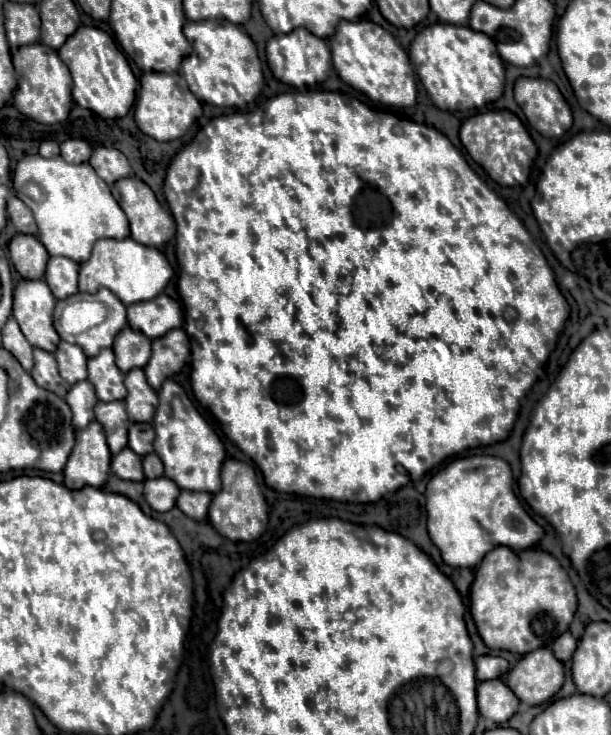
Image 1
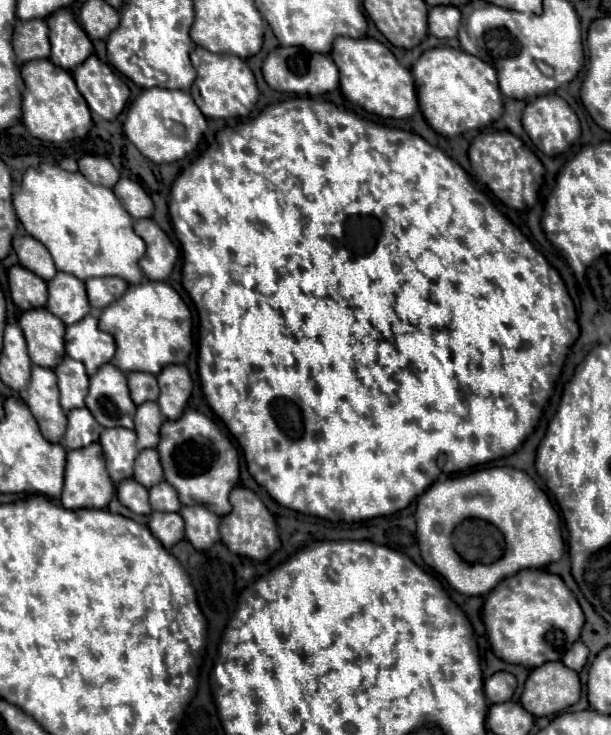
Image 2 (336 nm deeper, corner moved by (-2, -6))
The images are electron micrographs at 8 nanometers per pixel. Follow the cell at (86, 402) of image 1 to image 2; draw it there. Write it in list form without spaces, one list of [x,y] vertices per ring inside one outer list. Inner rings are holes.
[[[88,408],[70,410],[68,426],[62,440],[68,450],[82,448],[96,442],[100,438],[100,432],[102,432],[102,426],[96,422],[96,418],[92,418],[92,414],[88,414]]]

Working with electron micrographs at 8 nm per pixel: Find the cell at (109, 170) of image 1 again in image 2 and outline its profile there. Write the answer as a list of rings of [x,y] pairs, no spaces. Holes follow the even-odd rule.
[[[120,178],[112,190],[132,218],[138,220],[152,216],[152,200],[138,182],[130,178]]]

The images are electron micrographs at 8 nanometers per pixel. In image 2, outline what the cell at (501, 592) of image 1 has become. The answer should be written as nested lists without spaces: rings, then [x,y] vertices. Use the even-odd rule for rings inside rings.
[[[520,570],[518,574],[504,578],[504,582],[484,598],[482,614],[494,654],[500,660],[526,668],[560,660],[578,640],[584,624],[584,614],[574,594],[560,576],[550,574],[548,570],[540,570],[540,584],[528,570]]]

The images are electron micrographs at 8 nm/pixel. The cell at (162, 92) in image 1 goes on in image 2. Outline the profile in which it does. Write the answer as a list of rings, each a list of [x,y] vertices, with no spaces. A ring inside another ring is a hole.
[[[148,88],[144,90],[128,108],[124,122],[124,134],[128,140],[152,162],[176,162],[196,148],[204,130],[206,118],[196,110],[196,102],[184,90],[166,90],[166,88]]]

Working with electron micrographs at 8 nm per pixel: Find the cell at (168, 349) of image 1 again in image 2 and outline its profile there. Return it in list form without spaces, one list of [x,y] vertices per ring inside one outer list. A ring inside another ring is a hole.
[[[164,366],[164,370],[156,376],[158,386],[160,386],[160,396],[158,396],[158,406],[164,418],[176,420],[192,392],[192,378],[188,374],[186,366]]]

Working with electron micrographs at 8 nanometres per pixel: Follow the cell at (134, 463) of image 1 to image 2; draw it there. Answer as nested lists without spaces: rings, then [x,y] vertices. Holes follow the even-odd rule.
[[[128,478],[116,486],[118,490],[118,500],[130,508],[136,514],[150,514],[150,504],[148,504],[148,490],[140,486],[134,478]]]

